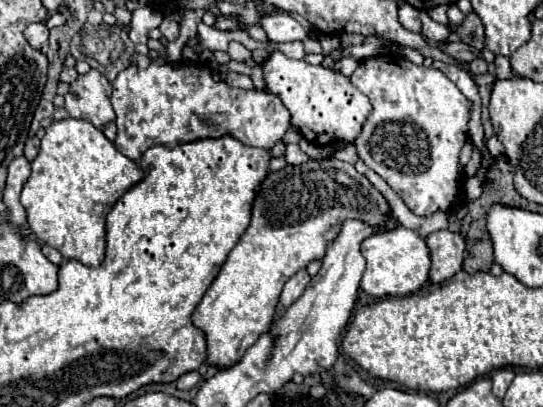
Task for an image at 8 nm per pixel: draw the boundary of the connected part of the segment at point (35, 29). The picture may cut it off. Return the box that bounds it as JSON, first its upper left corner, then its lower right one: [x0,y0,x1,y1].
[25,22,49,48]

